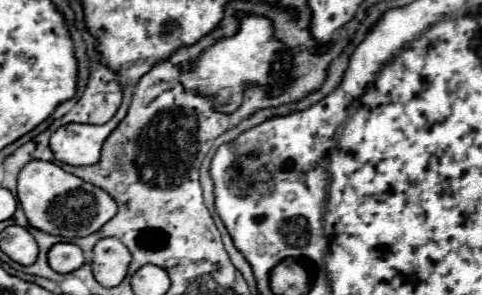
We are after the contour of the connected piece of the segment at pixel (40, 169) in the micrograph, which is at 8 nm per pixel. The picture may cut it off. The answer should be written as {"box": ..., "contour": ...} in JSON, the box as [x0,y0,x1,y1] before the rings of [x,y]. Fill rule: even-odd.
{"box":[18,161,116,239],"contour":[[[30,161],[24,165],[18,175],[18,201],[34,229],[60,235],[64,239],[92,235],[116,215],[116,203],[106,191],[72,173],[66,173],[50,161]]]}

